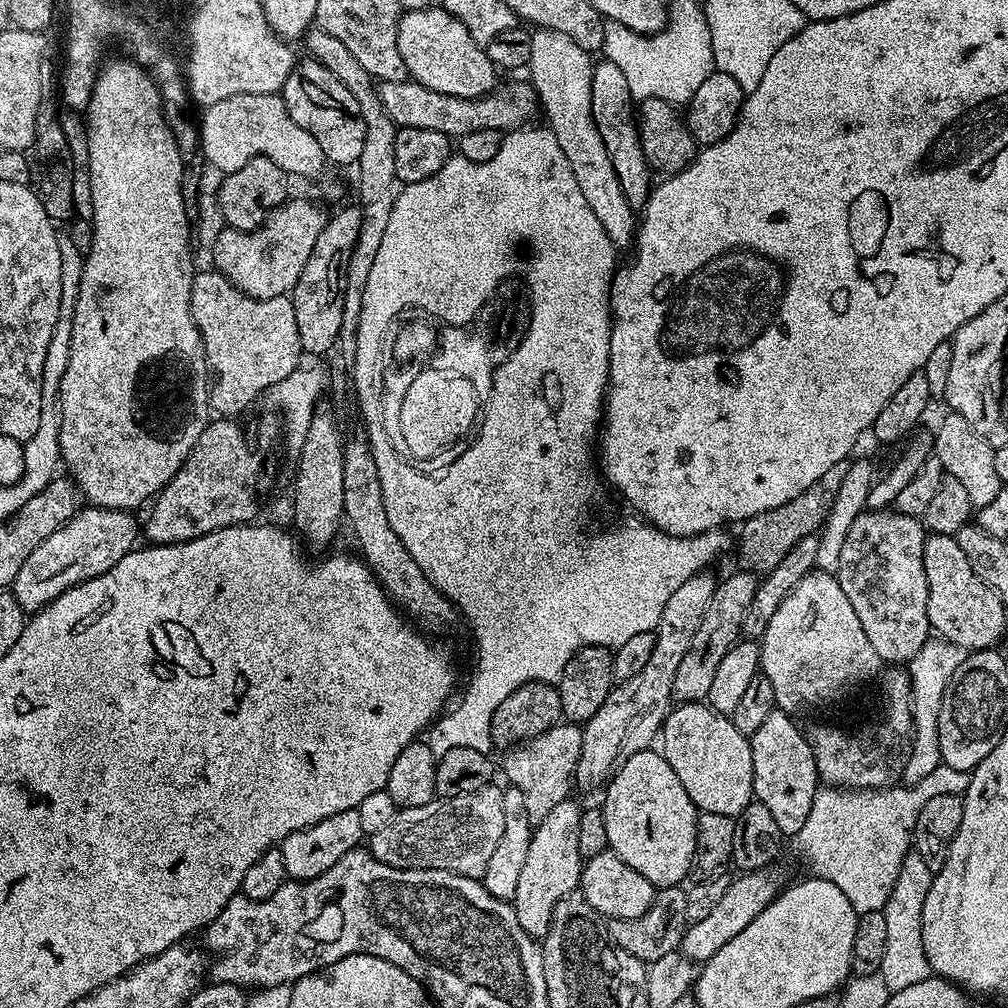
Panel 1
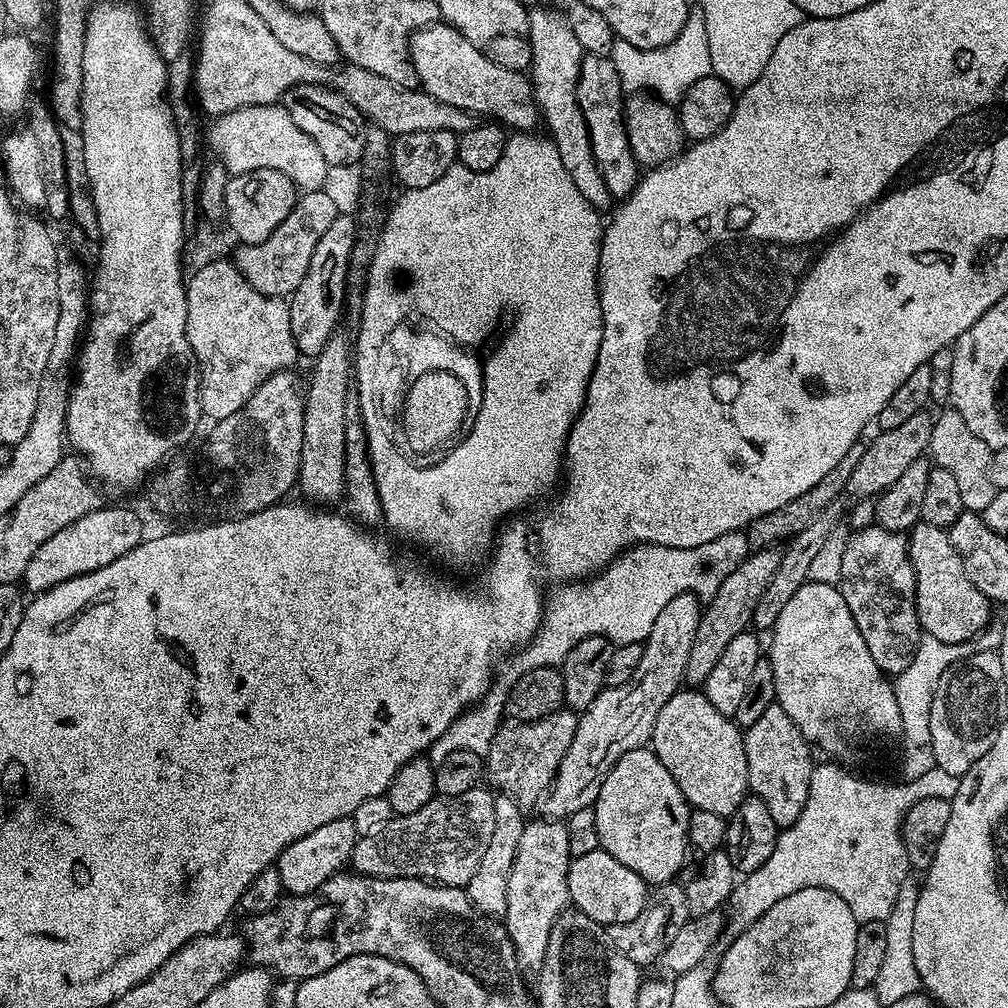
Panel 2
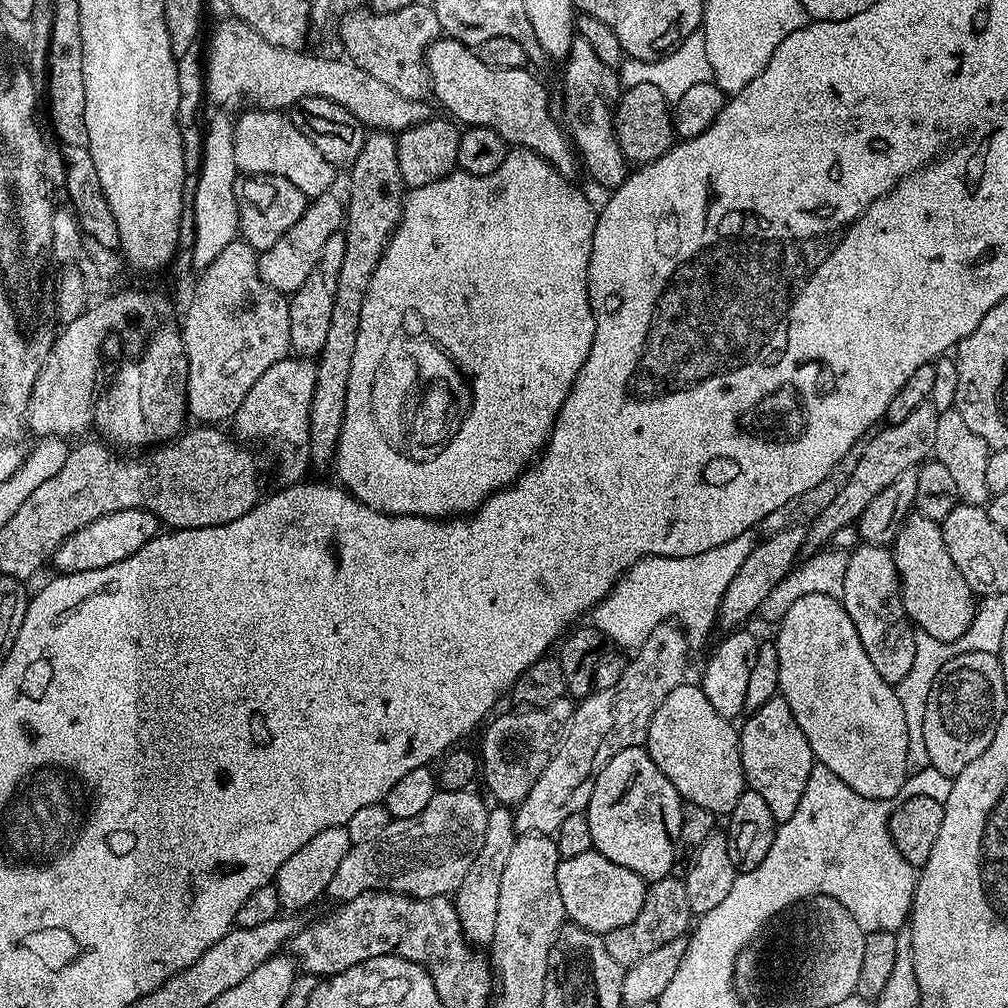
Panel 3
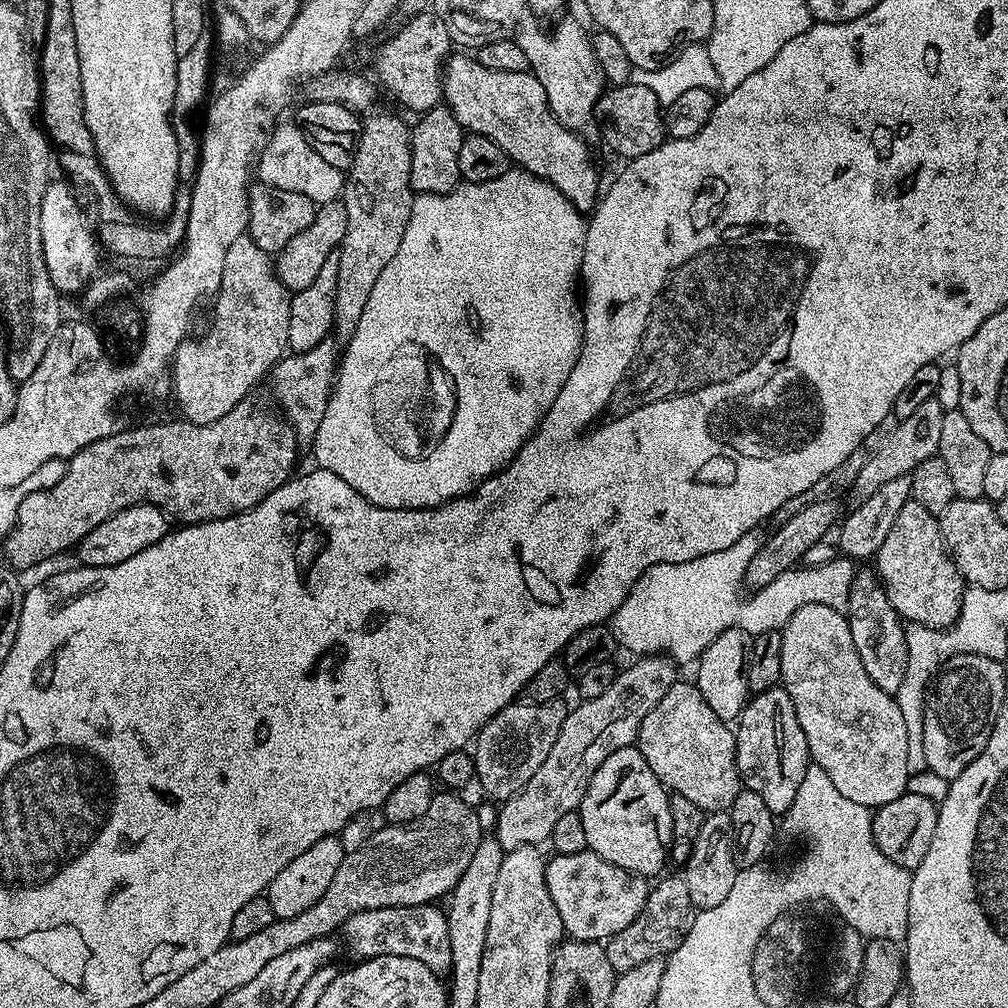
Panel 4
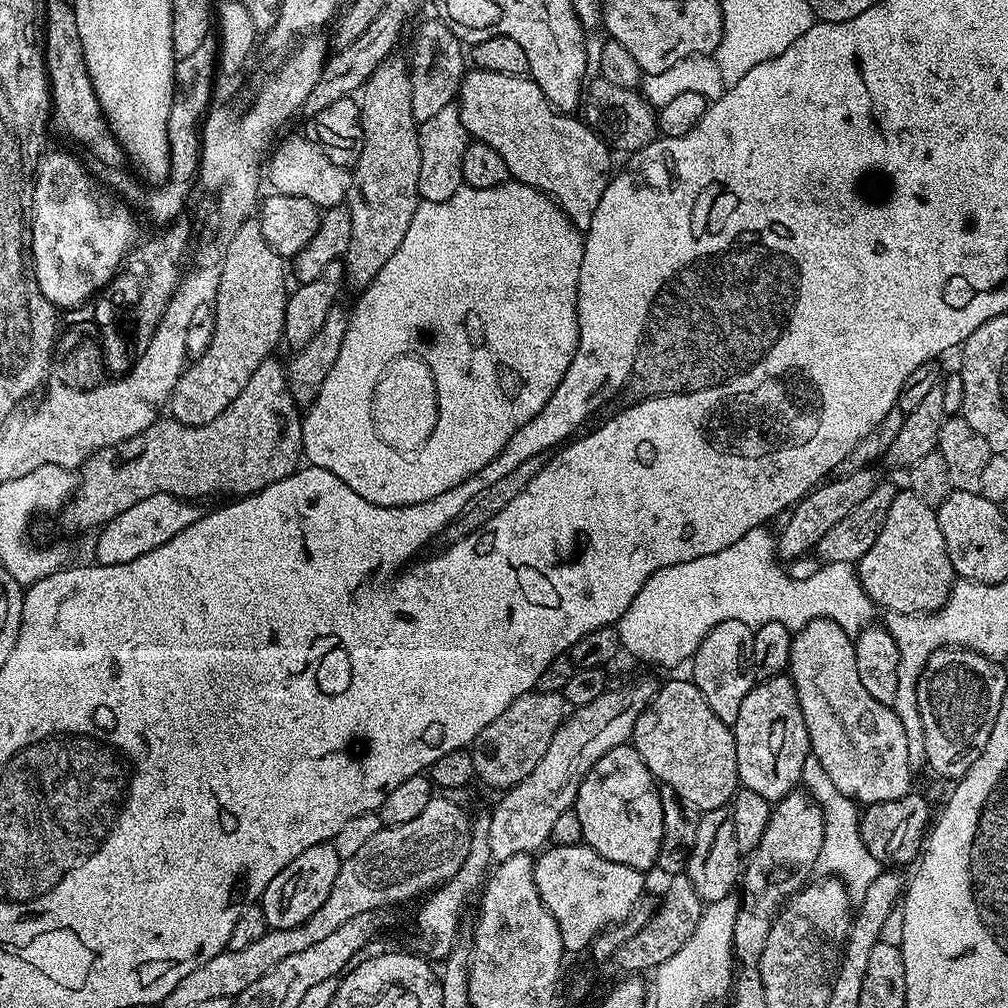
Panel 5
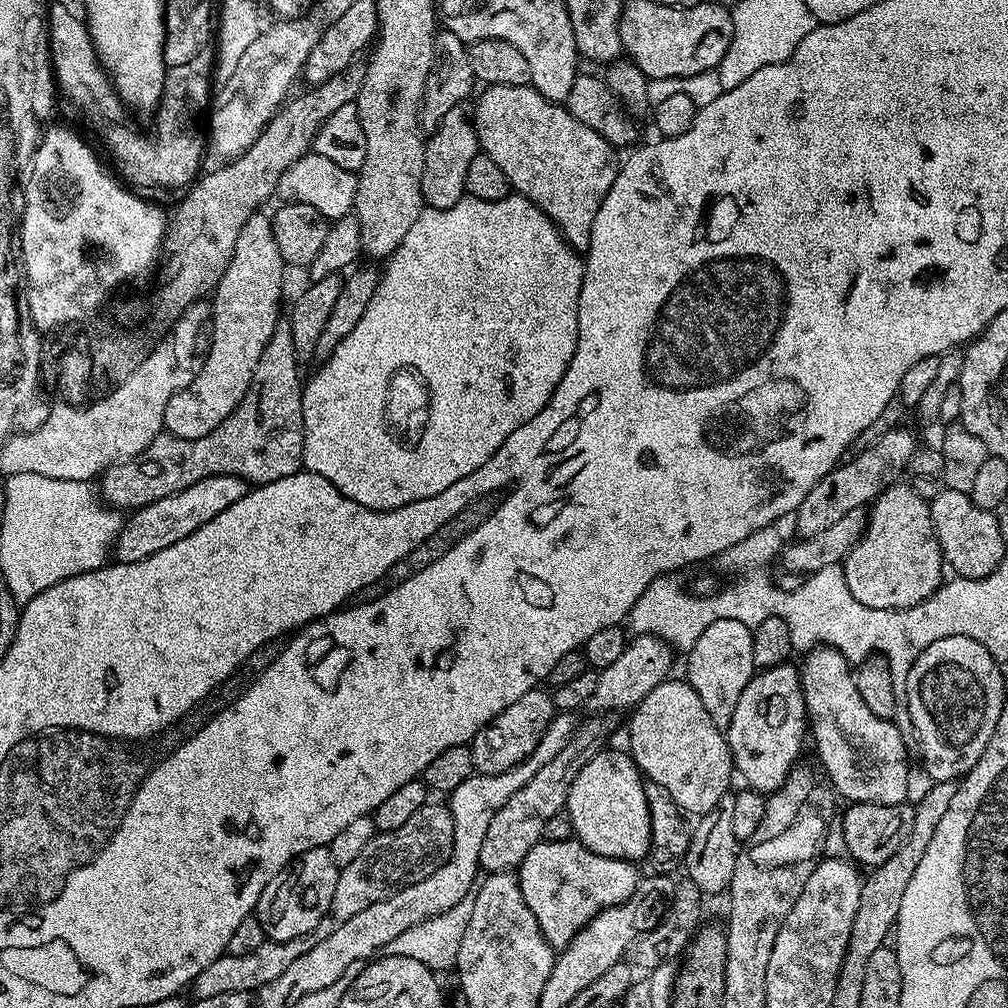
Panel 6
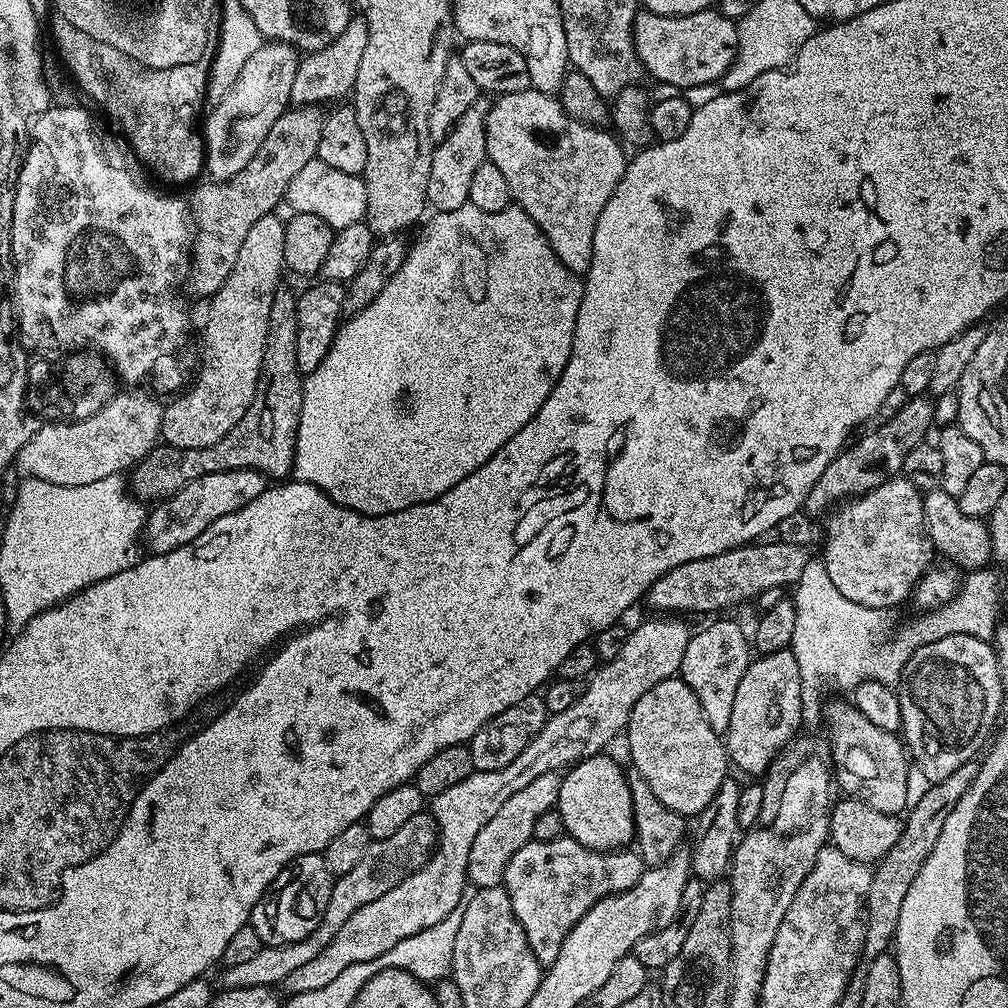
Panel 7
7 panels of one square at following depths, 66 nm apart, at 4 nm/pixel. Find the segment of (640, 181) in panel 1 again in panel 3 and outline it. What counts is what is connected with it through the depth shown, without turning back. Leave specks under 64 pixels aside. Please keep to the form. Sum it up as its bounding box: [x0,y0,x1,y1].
[563,38,630,190]

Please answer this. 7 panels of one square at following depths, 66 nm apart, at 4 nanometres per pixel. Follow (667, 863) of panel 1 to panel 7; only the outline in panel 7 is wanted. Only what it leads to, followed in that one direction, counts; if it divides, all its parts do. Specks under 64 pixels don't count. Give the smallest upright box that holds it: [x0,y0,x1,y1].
[556,754,636,852]

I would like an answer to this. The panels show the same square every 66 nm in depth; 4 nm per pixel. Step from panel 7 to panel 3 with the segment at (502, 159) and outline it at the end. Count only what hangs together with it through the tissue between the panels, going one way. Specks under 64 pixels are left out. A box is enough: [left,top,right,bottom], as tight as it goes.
[426,38,578,177]

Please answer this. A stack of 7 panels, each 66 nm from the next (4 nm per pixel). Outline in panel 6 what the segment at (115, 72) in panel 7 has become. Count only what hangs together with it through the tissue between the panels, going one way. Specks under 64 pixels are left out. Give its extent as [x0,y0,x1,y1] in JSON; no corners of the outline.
[46,2,206,190]

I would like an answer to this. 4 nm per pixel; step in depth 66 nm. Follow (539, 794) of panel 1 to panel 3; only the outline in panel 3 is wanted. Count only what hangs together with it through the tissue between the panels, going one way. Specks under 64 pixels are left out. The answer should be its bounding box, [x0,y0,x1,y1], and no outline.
[478,698,573,806]

